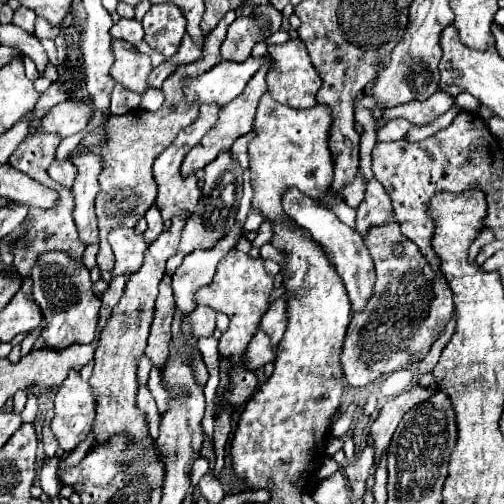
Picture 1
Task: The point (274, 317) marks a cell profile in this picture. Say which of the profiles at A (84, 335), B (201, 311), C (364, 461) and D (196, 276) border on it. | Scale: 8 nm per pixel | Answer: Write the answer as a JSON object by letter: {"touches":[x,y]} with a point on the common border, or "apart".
{"A":"apart","B":"apart","C":"apart","D":"apart"}

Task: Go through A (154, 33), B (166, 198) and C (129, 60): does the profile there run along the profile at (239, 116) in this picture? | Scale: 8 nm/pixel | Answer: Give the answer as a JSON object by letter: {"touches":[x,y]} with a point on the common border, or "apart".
{"A":"apart","B":{"touches":[196,144]},"C":"apart"}

